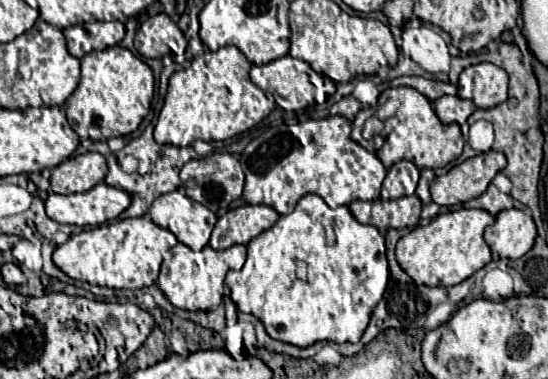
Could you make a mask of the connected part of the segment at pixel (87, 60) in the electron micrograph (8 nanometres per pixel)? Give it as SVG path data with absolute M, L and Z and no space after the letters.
M114 45L102 51L92 51L82 57L82 79L78 89L66 101L66 115L70 127L80 139L108 141L112 137L124 137L138 129L142 119L150 111L154 95L152 69L136 57L132 51Z

